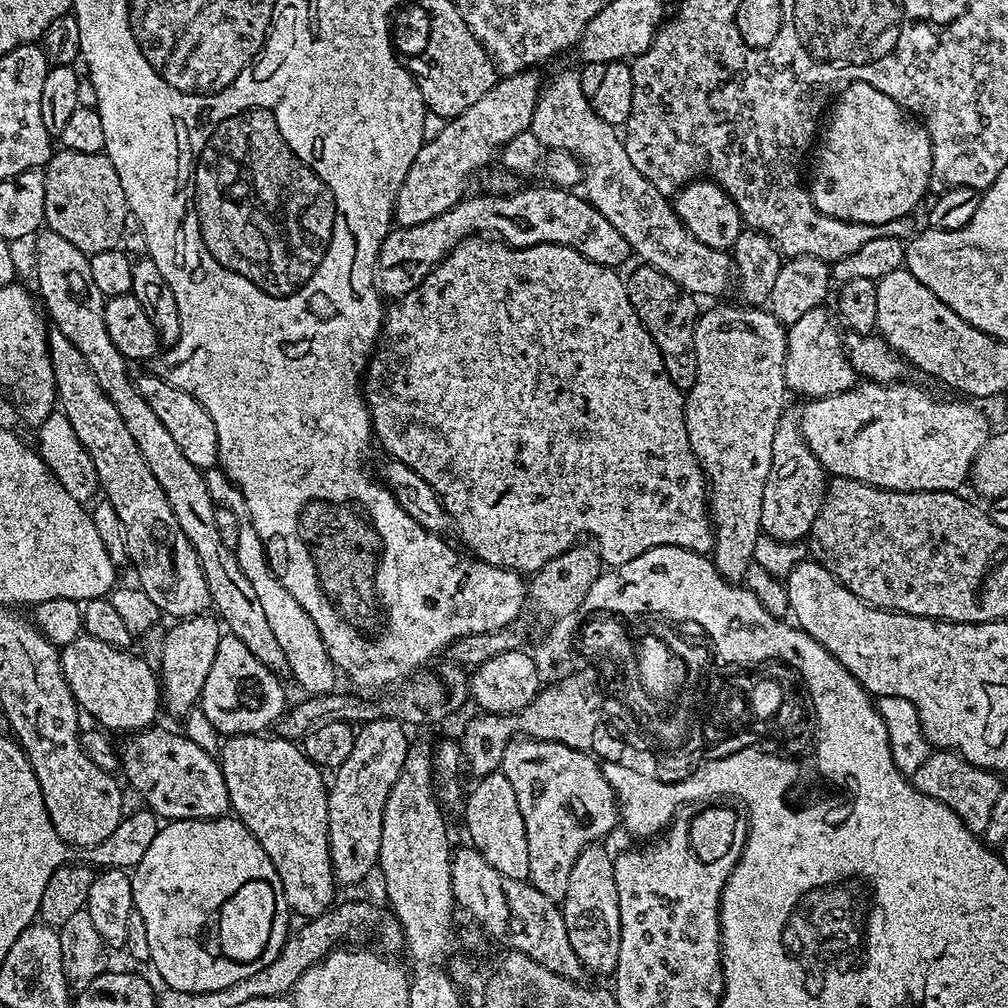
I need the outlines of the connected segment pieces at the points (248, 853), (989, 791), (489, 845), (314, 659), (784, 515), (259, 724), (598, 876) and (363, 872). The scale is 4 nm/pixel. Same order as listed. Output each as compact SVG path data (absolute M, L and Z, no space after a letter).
M225 814L218 820L174 820L165 823L154 838L154 842L150 842L146 854L142 854L142 862L138 862L136 867L131 869L130 875L134 894L132 907L135 912L142 914L142 923L146 926L146 942L150 942L151 967L156 967L157 974L165 980L163 983L174 990L205 992L234 986L234 982L242 982L242 978L250 978L250 974L258 974L262 966L270 966L270 962L278 958L285 940L290 935L290 927L288 928L290 909L284 897L282 882L278 878L278 870L274 870L274 862L270 862L258 838L254 838L254 834L241 820L231 815Z
M932 750L929 751L926 762L922 762L918 770L914 770L910 783L922 794L950 806L950 810L954 810L954 814L962 818L966 830L980 838L990 823L994 802L998 802L998 794L1002 787L1000 780L1001 777L997 773L966 762L966 758L962 758L956 752Z
M497 770L479 777L475 783L464 804L464 824L472 839L469 840L471 847L477 848L482 858L486 858L486 862L498 870L498 874L506 874L506 878L515 880L528 880L530 854L526 850L526 826L522 822L522 810L518 810L518 798L514 798L510 778Z
M242 523L241 537L238 538L234 551L238 558L238 566L242 566L242 574L246 574L250 586L254 586L254 591L262 601L266 618L270 621L270 630L274 630L274 638L278 638L278 646L282 646L282 654L286 654L290 676L305 688L308 696L321 696L337 691L338 669L322 642L322 634L318 634L318 626L314 626L310 614L306 614L306 610L298 606L294 594L290 594L290 590L286 590L286 586L282 586L282 582L278 582L278 578L270 570L264 544L252 529L251 523Z
M791 414L781 416L778 430L774 430L774 454L770 454L766 490L762 490L761 533L791 544L803 541L811 533L814 518L818 518L818 510L824 504L828 481L824 467L818 458L814 458L810 446L806 446L806 438L802 438L797 417Z
M231 634L221 635L218 642L218 654L214 654L214 662L210 665L210 674L206 674L206 686L202 686L202 694L198 701L198 707L204 711L206 718L210 718L210 726L214 726L217 732L225 737L237 734L260 734L271 729L277 718L286 711L284 704L284 684L277 673L272 672L238 638Z
M603 843L589 844L574 870L570 870L570 882L562 901L562 911L566 922L566 934L570 934L570 946L589 973L611 977L618 966L618 946L620 945L620 915L618 914L618 886L614 886L613 853L604 849Z
M382 716L359 725L350 758L335 769L336 781L328 788L328 841L337 885L356 884L377 867L382 846L382 814L386 798L402 774L410 739L399 719Z

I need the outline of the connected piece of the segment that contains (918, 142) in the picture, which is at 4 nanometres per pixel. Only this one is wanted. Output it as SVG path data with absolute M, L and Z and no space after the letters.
M854 82L836 97L815 152L816 173L812 180L810 176L814 206L818 206L822 214L850 224L891 225L893 220L915 213L932 184L932 143L923 123L898 106L894 98L882 94L882 90L874 90L874 86L866 82Z

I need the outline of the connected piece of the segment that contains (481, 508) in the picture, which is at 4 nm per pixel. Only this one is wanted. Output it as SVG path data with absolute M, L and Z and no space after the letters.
M477 234L469 236L460 244L455 244L451 252L432 269L432 273L419 286L410 290L410 294L399 297L393 303L396 305L393 308L391 305L385 311L384 325L380 327L380 339L377 340L376 346L372 350L372 359L368 361L368 367L362 381L364 402L368 405L368 416L372 420L372 431L378 444L380 440L381 446L388 451L387 455L391 459L406 462L406 466L410 466L410 470L422 474L422 478L426 478L426 482L430 482L430 486L440 495L440 501L451 514L455 531L457 533L460 531L460 536L464 539L465 544L463 547L475 559L485 560L486 563L495 568L509 568L511 572L535 574L542 566L546 566L546 562L550 562L550 558L558 558L558 554L562 554L581 538L588 536L593 536L593 538L588 538L594 541L595 547L600 553L601 561L612 568L622 566L626 562L646 554L646 550L658 546L685 548L701 554L708 554L713 551L714 537L712 535L712 518L708 510L706 481L704 472L700 468L699 462L696 461L694 450L690 446L690 438L686 434L684 396L681 389L676 388L674 382L670 382L670 374L666 374L666 366L662 362L662 354L658 354L658 346L654 346L654 338L650 338L650 334L646 334L646 326L642 326L638 314L634 314L634 306L630 306L625 277L619 276L620 274L615 268L607 268L598 262L590 262L590 258L578 254L578 250L574 250L570 246L539 244L529 248L512 248L502 240L485 238L483 235Z

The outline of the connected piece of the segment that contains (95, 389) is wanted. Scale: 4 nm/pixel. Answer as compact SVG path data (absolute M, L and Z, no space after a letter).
M49 331L48 349L59 411L69 419L78 441L89 452L103 499L108 500L110 506L118 510L118 518L122 518L128 559L131 567L136 567L136 576L140 579L138 587L150 596L165 617L183 618L207 613L212 599L198 554L194 554L190 538L182 534L182 526L178 526L174 510L170 510L170 502L166 502L158 478L150 474L150 466L146 466L142 450L134 446L134 438L126 430L118 410L114 410L114 402L110 402L106 390L98 386L98 378L94 378L86 358L82 358L78 346L74 346L66 334Z

